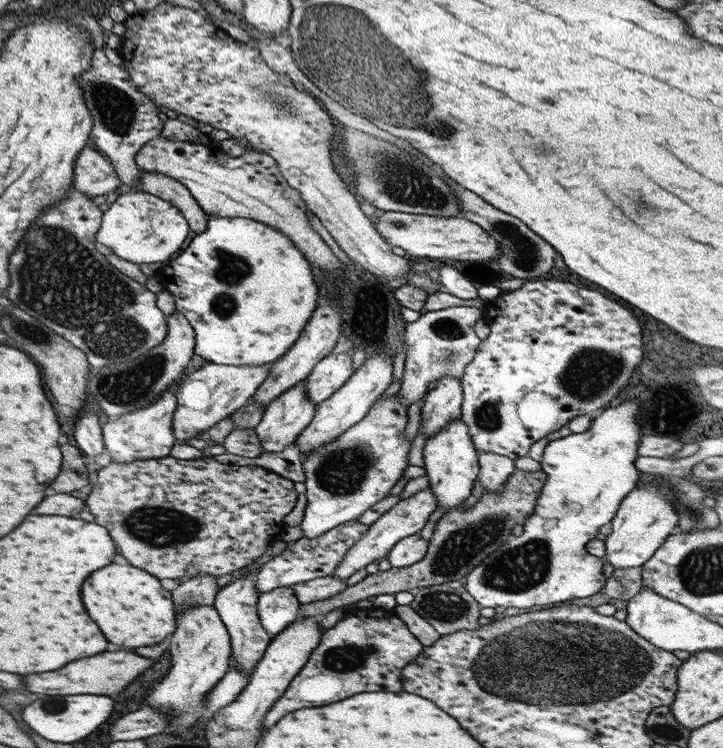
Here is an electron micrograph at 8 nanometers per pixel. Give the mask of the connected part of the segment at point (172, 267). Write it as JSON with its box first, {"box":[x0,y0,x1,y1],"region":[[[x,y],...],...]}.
{"box":[158,214,317,367],"region":[[[207,214],[207,228],[205,228],[205,232],[195,235],[185,249],[179,251],[162,265],[159,269],[161,270],[161,276],[159,276],[158,281],[163,289],[169,291],[174,300],[176,310],[179,310],[185,316],[185,320],[189,322],[189,326],[193,329],[194,353],[197,356],[217,365],[263,367],[264,365],[272,365],[277,358],[281,358],[293,346],[293,343],[301,334],[305,322],[309,320],[311,312],[315,310],[317,286],[313,281],[310,266],[311,264],[307,262],[305,256],[281,232],[277,232],[277,230],[273,230],[273,228],[261,224],[261,222],[249,220],[249,218],[217,218],[217,216]]]}

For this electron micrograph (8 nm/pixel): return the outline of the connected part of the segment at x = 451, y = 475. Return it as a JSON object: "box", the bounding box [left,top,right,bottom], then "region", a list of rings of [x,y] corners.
{"box":[422,420,478,512],"region":[[[451,420],[448,426],[436,436],[425,441],[422,448],[423,468],[428,479],[428,486],[433,492],[434,504],[437,510],[443,512],[461,507],[461,504],[471,494],[473,482],[477,478],[478,460],[475,448],[467,435],[467,428],[463,420]]]}

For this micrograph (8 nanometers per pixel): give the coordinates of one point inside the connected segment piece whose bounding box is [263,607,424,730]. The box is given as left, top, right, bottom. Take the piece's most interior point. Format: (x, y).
(366, 654)

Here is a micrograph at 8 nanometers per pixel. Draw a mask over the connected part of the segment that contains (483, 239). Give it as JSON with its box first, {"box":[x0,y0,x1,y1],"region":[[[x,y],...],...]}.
{"box":[375,211,499,274],"region":[[[375,211],[375,230],[379,236],[391,246],[404,250],[411,259],[437,262],[441,259],[484,262],[484,274],[497,257],[499,246],[497,240],[491,238],[474,222],[469,222],[463,216],[427,216],[427,214],[405,214],[399,212]]]}

